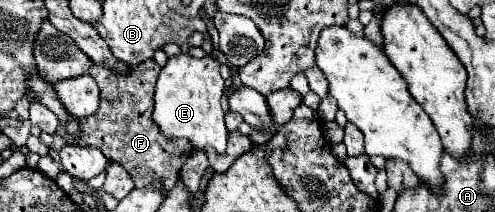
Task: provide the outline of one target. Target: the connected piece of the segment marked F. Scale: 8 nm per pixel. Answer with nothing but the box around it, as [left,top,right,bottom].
[80,59,192,191]

